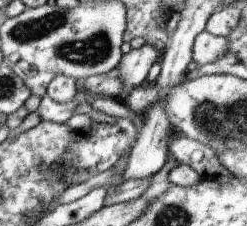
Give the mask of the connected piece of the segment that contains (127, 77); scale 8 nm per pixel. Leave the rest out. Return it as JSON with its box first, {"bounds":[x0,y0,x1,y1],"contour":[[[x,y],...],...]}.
{"bounds":[117,43,161,100],"contour":[[[149,43],[122,55],[117,67],[118,78],[121,79],[121,91],[117,93],[117,100],[127,99],[133,89],[146,85],[148,73],[153,64],[160,60],[160,55],[161,52],[151,47]]]}

